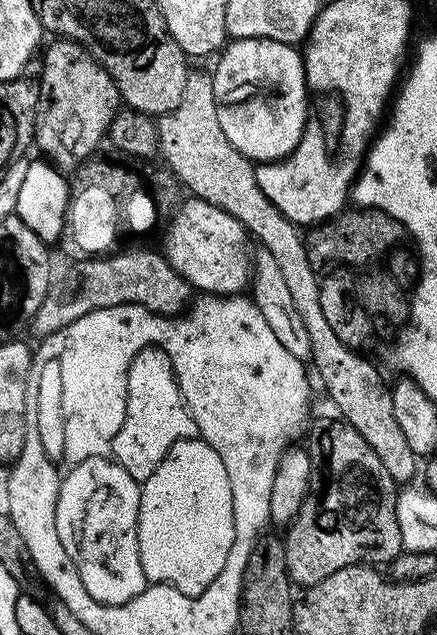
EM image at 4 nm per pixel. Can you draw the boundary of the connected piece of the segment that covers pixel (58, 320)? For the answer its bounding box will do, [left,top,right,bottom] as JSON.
[31,251,192,338]

